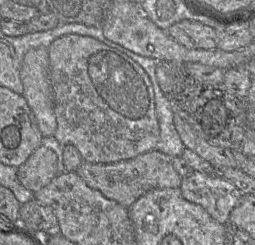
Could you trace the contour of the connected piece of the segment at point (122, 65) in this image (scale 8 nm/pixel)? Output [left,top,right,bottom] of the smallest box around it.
[48,34,160,163]

